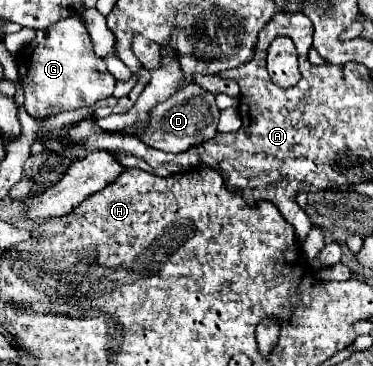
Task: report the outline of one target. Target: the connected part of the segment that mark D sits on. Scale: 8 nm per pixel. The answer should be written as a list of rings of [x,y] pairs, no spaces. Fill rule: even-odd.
[[[186,84],[178,94],[174,94],[170,100],[166,100],[164,104],[156,106],[156,110],[152,110],[150,130],[144,132],[140,140],[148,142],[150,146],[158,150],[178,154],[178,152],[184,152],[192,146],[200,146],[202,142],[214,138],[218,118],[220,118],[220,110],[212,94],[196,84]]]

